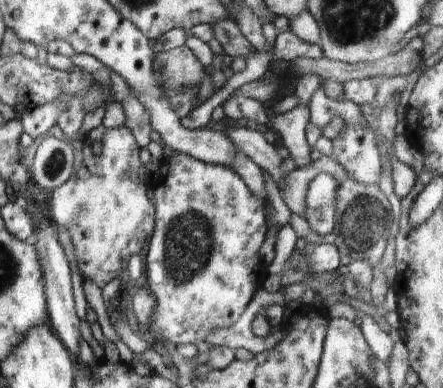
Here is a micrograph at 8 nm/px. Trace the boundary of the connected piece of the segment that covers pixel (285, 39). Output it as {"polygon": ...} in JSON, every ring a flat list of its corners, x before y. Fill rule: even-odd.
{"polygon":[[288,29,277,35,273,46,273,56,274,61,291,62,301,58,317,60,323,58,323,51,318,45,301,41,299,37,293,35,291,29]]}

